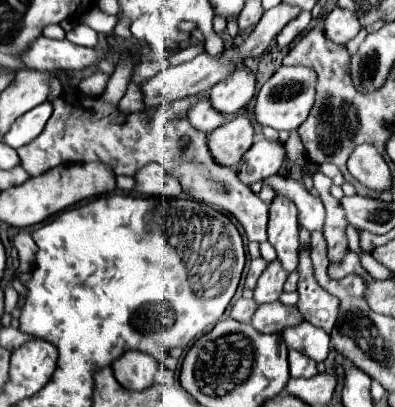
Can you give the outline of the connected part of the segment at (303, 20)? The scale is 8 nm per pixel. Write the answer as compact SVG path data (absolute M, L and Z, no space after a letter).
M301 12L301 16L297 20L289 22L277 36L279 48L287 48L309 26L309 22L311 22L311 12Z

